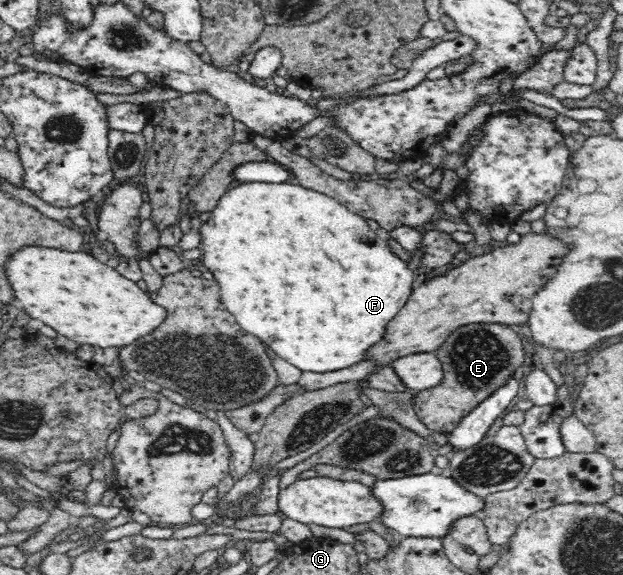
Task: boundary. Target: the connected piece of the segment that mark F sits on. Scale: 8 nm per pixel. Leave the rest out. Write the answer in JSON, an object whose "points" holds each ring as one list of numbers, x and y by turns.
{"points":[[266,182,242,183,230,189,222,196,218,206,210,214,210,218,200,228,200,243,204,265,218,280,221,299,227,311,236,318,242,330,258,336,262,342,296,368,306,372,332,372,342,370,361,360,372,344,376,344,382,336,386,336,386,326,397,316,398,311,409,301,414,290,414,272,404,262,393,254,387,241,382,240,366,223,361,215,352,213,348,207,339,204,336,200,325,196,314,189,303,188,299,184,288,182,273,184]]}

